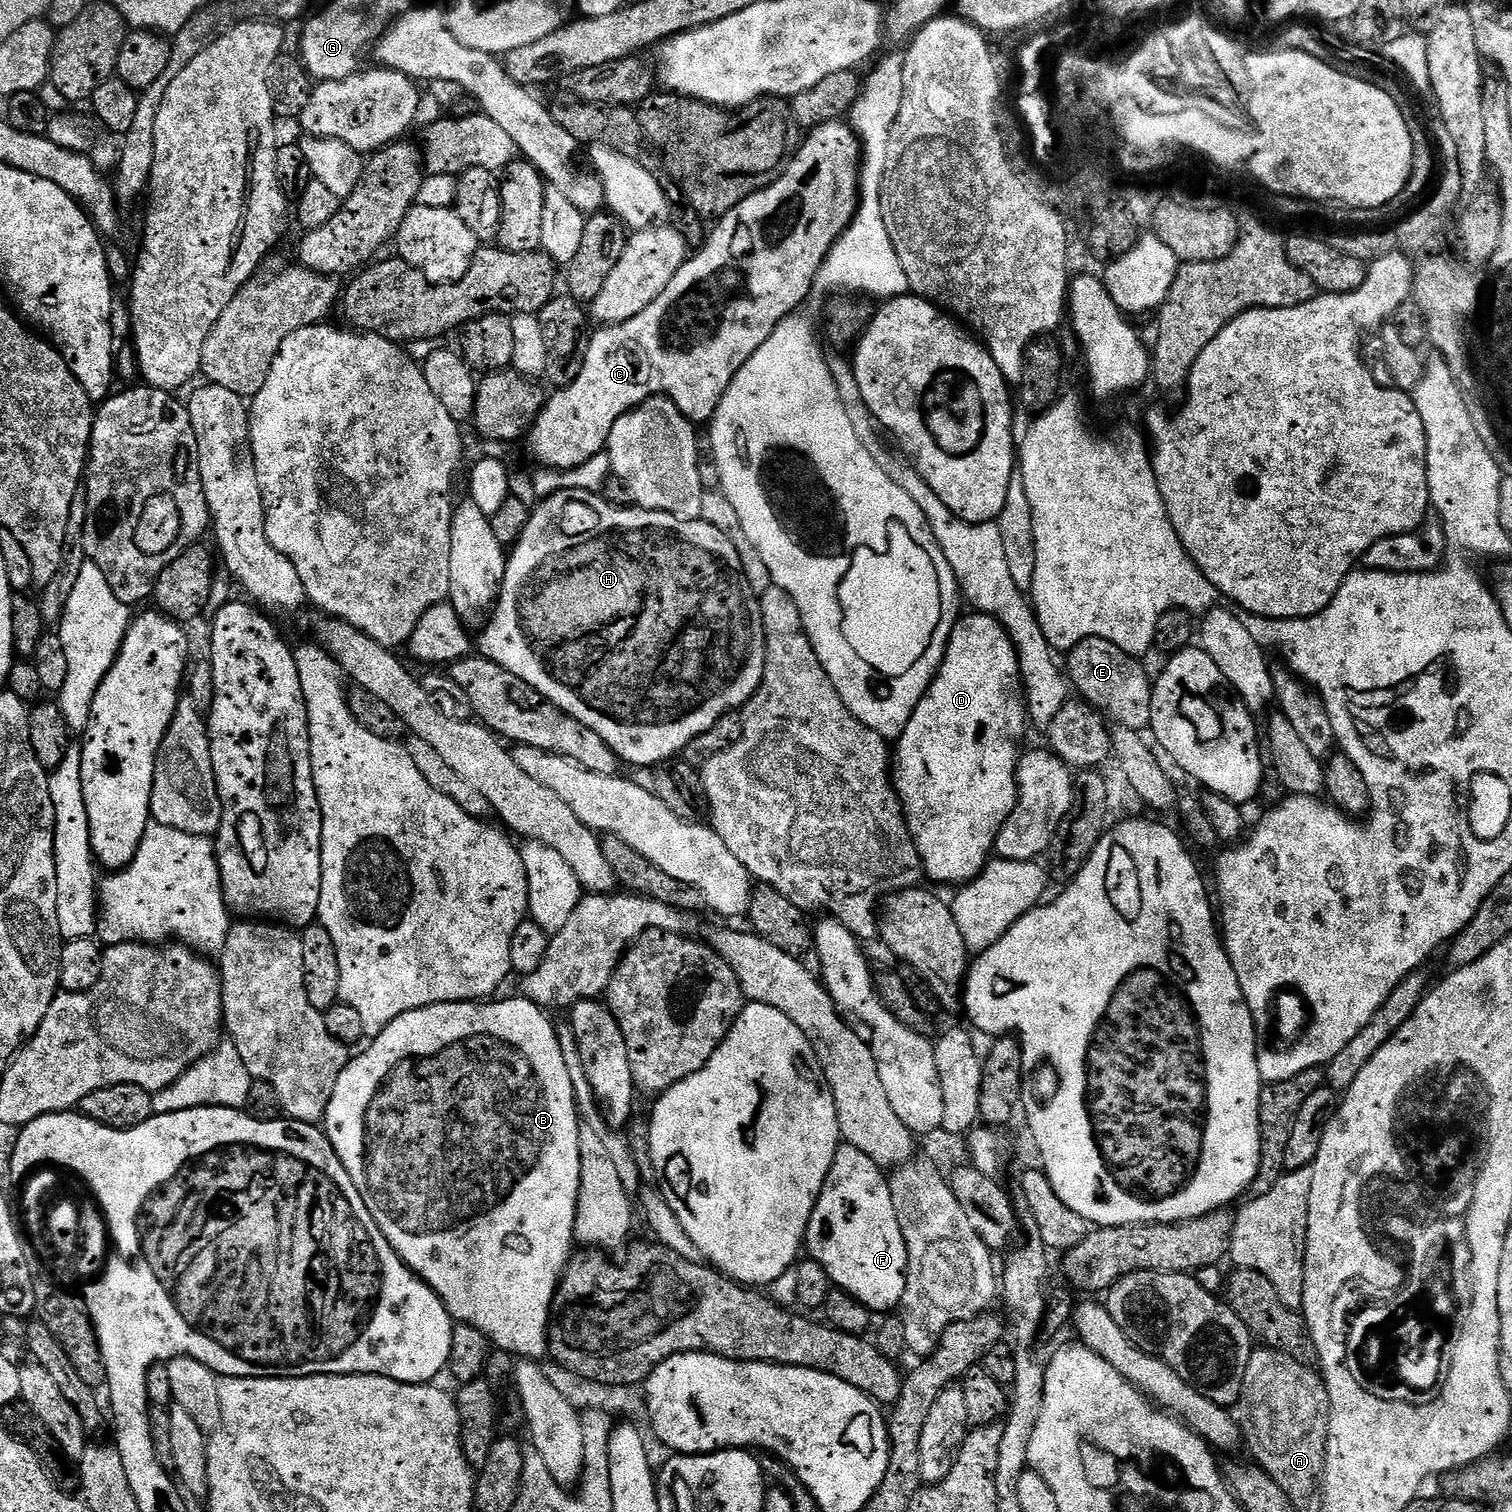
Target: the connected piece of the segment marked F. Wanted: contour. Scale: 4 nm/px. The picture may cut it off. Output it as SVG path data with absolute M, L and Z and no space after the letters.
M841 1143L840 1149L834 1154L830 1174L822 1186L820 1197L816 1199L816 1208L808 1223L806 1252L811 1259L824 1267L829 1281L835 1287L849 1292L872 1313L888 1314L901 1307L908 1277L906 1238L902 1238L898 1214L894 1214L894 1198L890 1198L890 1186L885 1169L879 1168L870 1158L866 1158L862 1150Z

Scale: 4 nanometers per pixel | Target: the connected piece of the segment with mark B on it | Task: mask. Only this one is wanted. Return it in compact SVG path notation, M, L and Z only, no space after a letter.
M517 998L517 1000L495 1000L493 999L491 1002L435 1004L434 1006L426 1006L418 1010L410 1010L406 1014L394 1018L394 1022L390 1022L390 1026L386 1026L386 1030L382 1030L382 1034L378 1034L369 1043L372 1045L361 1056L353 1055L349 1059L347 1066L342 1070L342 1074L338 1074L338 1086L334 1086L334 1094L330 1098L330 1106L326 1110L322 1121L322 1131L327 1136L328 1141L334 1146L342 1166L346 1166L346 1170L358 1190L358 1194L362 1194L362 1202L366 1206L366 1210L370 1210L378 1230L382 1230L382 1234L390 1242L392 1249L404 1260L404 1265L411 1272L415 1272L421 1280L425 1280L440 1295L440 1299L443 1300L446 1310L453 1321L469 1324L478 1330L482 1330L482 1334L487 1336L489 1341L499 1351L510 1352L520 1358L539 1361L541 1359L540 1355L545 1355L548 1352L548 1322L552 1315L552 1300L556 1296L556 1287L560 1285L564 1267L574 1255L572 1244L574 1245L574 1237L576 1235L576 1203L578 1202L578 1186L580 1185L578 1134L582 1127L582 1121L576 1110L576 1095L574 1094L574 1086L570 1082L570 1070L566 1070L566 1058L562 1058L562 1046L560 1045L558 1028L555 1023L552 1025L548 1021L549 1013L545 1009L538 1007L534 1002L523 998Z

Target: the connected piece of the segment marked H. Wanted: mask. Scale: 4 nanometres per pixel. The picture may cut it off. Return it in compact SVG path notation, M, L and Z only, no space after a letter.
M563 489L541 499L536 505L531 509L526 530L522 530L507 553L508 565L500 583L500 595L490 612L492 621L483 625L484 637L480 640L479 651L485 660L492 660L510 670L510 674L534 686L534 690L538 690L538 694L545 696L554 706L578 718L582 726L590 726L590 730L599 734L602 742L606 742L606 746L610 746L610 750L614 750L625 765L663 764L665 760L683 753L684 747L698 738L698 734L710 730L718 718L727 712L743 709L764 677L766 638L760 597L750 582L746 582L738 550L734 550L734 542L730 542L722 530L701 519L679 520L665 512L651 512L635 506L617 507L602 495L586 489Z

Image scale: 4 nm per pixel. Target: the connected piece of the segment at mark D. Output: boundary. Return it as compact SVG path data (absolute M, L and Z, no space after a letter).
M975 610L961 615L948 639L948 645L944 651L944 660L940 669L936 671L936 677L926 690L926 694L918 702L910 722L905 726L904 732L894 744L894 783L896 793L900 796L900 804L904 808L904 817L908 819L908 829L918 846L918 854L924 863L924 875L930 881L937 880L940 884L956 884L963 886L969 880L973 880L984 869L993 855L996 847L996 839L1010 814L1016 805L1016 765L1022 755L1020 739L1024 736L1024 724L1026 728L1026 705L1024 702L1024 690L1020 683L1020 663L1016 657L1016 647L1012 644L1010 634L1001 626L995 618L987 616Z

